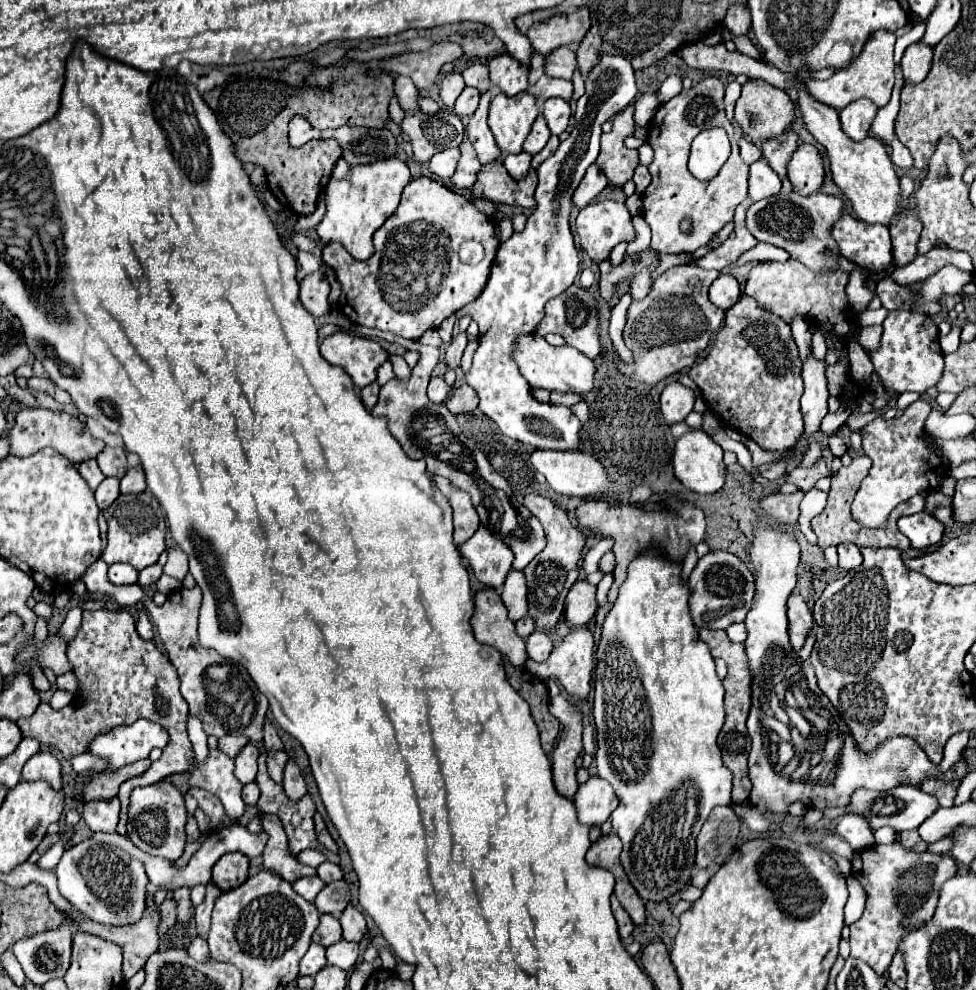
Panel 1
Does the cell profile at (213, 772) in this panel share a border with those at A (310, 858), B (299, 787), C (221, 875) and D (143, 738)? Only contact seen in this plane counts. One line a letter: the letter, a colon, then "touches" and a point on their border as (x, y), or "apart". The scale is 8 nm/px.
A: apart
B: apart
C: apart
D: apart

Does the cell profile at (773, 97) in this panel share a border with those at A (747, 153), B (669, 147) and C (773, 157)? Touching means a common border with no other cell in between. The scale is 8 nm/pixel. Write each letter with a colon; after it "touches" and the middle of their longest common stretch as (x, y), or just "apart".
A: touches (748, 140)
B: touches (735, 125)
C: touches (775, 136)

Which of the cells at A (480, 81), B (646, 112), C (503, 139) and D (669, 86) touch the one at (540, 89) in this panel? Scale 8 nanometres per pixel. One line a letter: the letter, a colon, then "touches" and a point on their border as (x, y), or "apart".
A: apart
B: apart
C: touches (533, 95)
D: apart

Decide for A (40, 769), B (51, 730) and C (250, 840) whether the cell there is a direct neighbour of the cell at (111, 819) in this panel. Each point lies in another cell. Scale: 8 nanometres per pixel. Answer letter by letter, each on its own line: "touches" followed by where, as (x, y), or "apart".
A: apart
B: touches (119, 814)
C: touches (104, 832)

